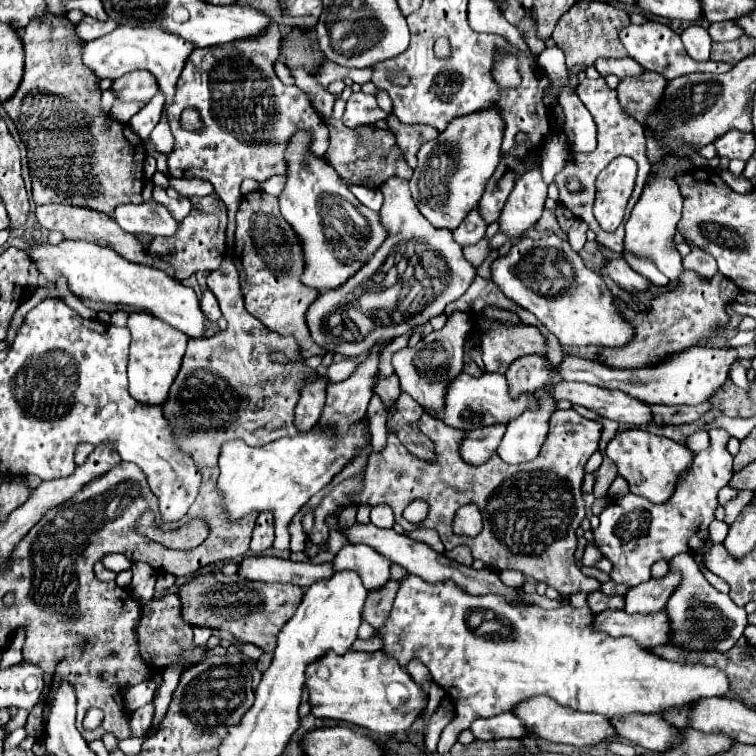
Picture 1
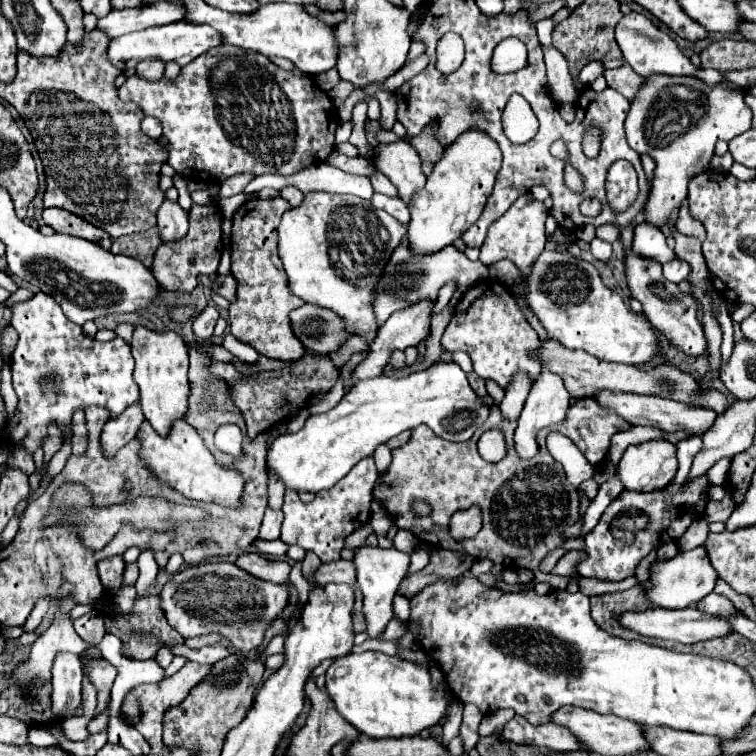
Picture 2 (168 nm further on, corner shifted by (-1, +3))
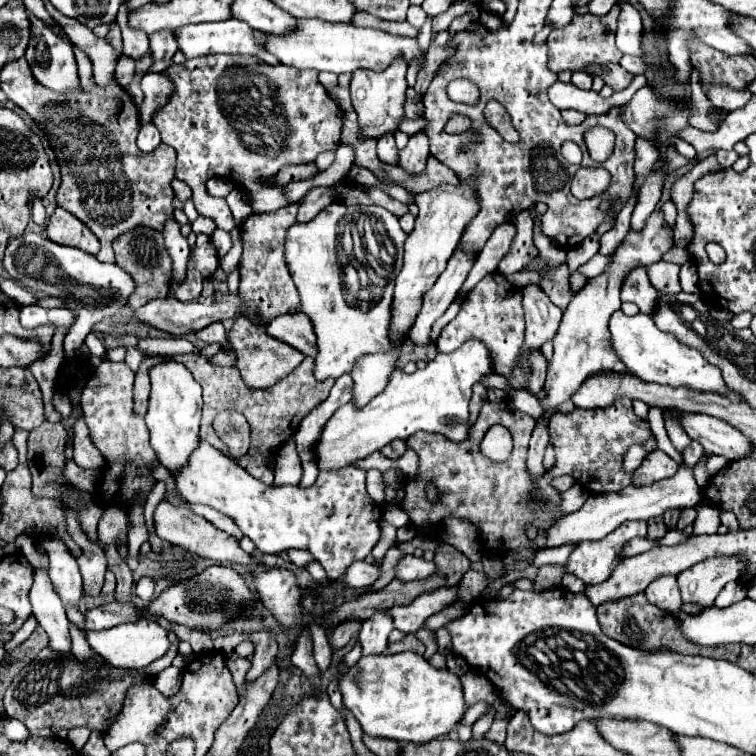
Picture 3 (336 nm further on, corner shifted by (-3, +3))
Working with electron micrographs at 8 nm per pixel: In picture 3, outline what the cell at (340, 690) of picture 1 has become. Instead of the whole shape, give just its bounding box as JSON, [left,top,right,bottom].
[338,651,464,743]

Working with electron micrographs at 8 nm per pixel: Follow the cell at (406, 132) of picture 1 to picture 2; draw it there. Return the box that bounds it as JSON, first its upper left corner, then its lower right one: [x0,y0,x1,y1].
[410,125,444,173]

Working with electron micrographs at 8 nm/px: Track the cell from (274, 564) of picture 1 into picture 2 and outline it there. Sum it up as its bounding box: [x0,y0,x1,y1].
[314,561,356,585]

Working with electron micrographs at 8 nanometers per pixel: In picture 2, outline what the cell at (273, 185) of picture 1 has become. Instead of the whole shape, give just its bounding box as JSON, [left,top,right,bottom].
[280,187,304,207]

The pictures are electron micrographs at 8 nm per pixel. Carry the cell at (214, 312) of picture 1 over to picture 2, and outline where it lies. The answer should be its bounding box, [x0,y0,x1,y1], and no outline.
[192,307,218,339]

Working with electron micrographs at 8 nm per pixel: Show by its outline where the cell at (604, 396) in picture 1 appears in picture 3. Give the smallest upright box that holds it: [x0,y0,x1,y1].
[664,409,752,461]

